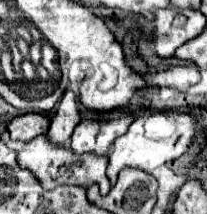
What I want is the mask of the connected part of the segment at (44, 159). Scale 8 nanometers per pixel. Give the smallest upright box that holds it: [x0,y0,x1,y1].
[18,134,110,194]

